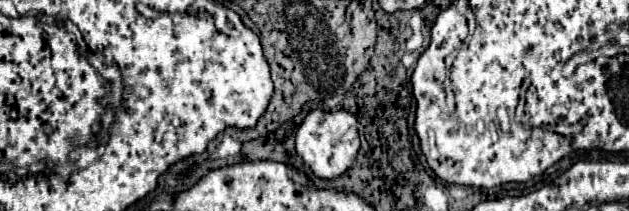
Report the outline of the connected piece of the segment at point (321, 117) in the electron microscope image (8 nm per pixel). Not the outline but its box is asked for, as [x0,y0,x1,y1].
[295,110,359,178]

